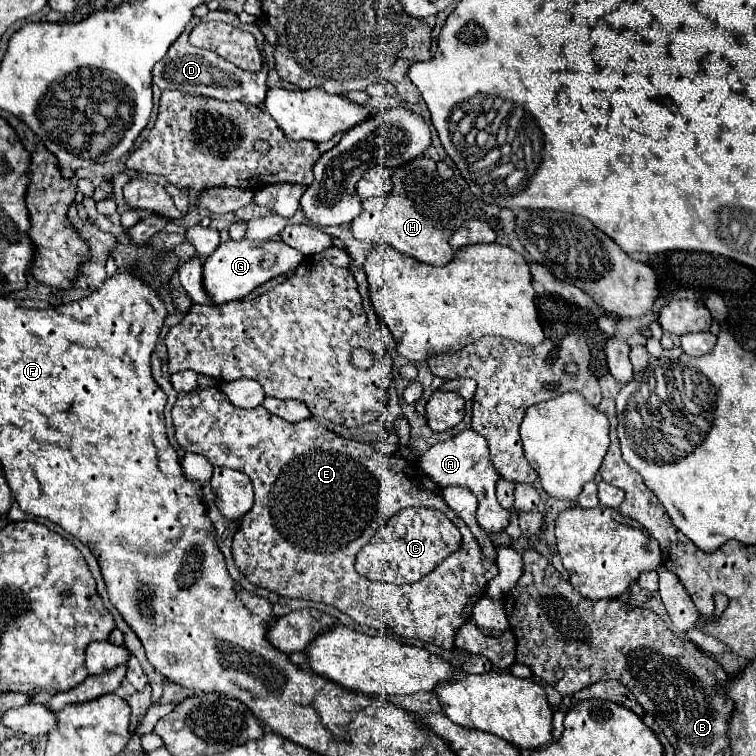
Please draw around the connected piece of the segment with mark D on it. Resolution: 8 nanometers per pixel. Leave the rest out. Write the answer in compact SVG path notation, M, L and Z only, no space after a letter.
M186 28L178 36L178 40L168 48L168 54L160 62L156 62L156 66L152 70L152 82L160 90L180 90L180 92L186 92L186 94L216 98L216 100L222 100L222 102L240 100L240 102L252 104L252 106L258 106L258 104L264 102L266 88L268 88L267 67L263 67L258 72L242 70L242 68L234 66L232 62L228 62L224 58L218 58L210 50L200 50L200 48L192 46L188 42L188 34L190 34L190 28Z

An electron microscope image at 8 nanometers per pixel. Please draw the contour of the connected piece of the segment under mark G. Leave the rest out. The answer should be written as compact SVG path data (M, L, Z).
M228 240L220 244L204 262L202 266L202 284L208 292L214 306L222 306L234 300L240 300L248 296L256 286L268 282L270 278L276 278L280 274L292 272L298 268L298 264L304 260L304 256L286 246L284 242L250 242L250 240Z

